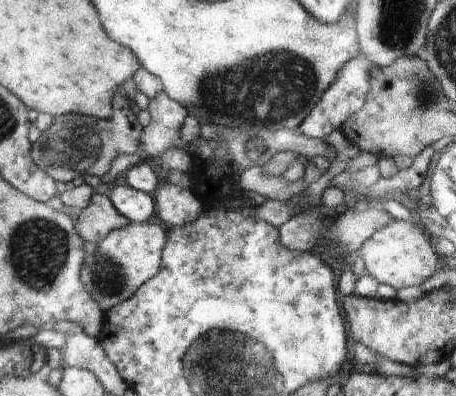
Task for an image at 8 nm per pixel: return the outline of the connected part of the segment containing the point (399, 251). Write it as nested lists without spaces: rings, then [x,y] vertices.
[[[394,219],[392,223],[374,232],[364,242],[360,252],[366,264],[365,272],[379,284],[390,285],[396,291],[422,285],[435,274],[440,260],[426,233],[420,225]]]

